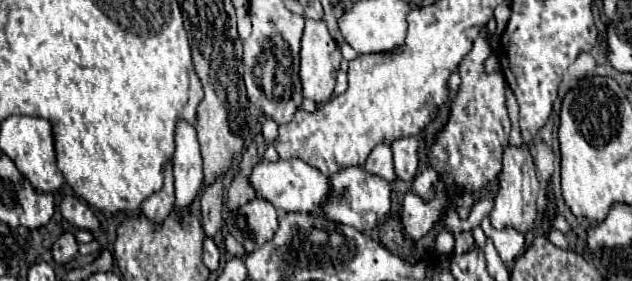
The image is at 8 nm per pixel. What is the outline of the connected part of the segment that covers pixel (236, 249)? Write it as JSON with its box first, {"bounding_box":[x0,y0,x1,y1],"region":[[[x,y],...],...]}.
{"bounding_box":[225,234,245,258],"region":[[[231,234],[225,236],[225,246],[227,246],[227,252],[229,252],[231,256],[239,256],[239,258],[245,256],[245,248],[243,248],[243,244],[239,244]]]}

